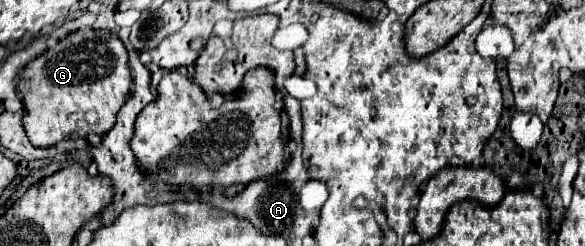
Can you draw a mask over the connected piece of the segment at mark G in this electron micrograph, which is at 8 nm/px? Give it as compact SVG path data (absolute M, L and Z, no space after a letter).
M90 30L90 32L72 32L64 40L42 52L34 58L22 72L22 80L18 82L18 90L24 94L24 130L34 146L52 146L66 138L86 138L88 134L104 134L120 112L122 104L130 94L130 68L128 68L128 52L122 40L106 30Z

